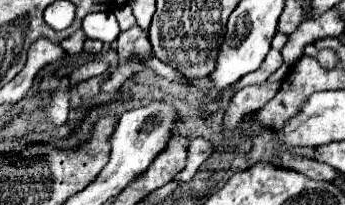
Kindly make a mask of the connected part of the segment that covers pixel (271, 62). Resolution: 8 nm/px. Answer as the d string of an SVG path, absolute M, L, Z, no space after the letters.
M271 49L271 51L267 53L267 59L261 63L261 67L259 67L255 73L245 75L235 87L237 87L237 89L243 89L243 87L247 87L247 85L265 83L265 81L267 81L267 79L269 79L281 65L283 65L283 57L281 57L281 53L275 51L275 49Z

